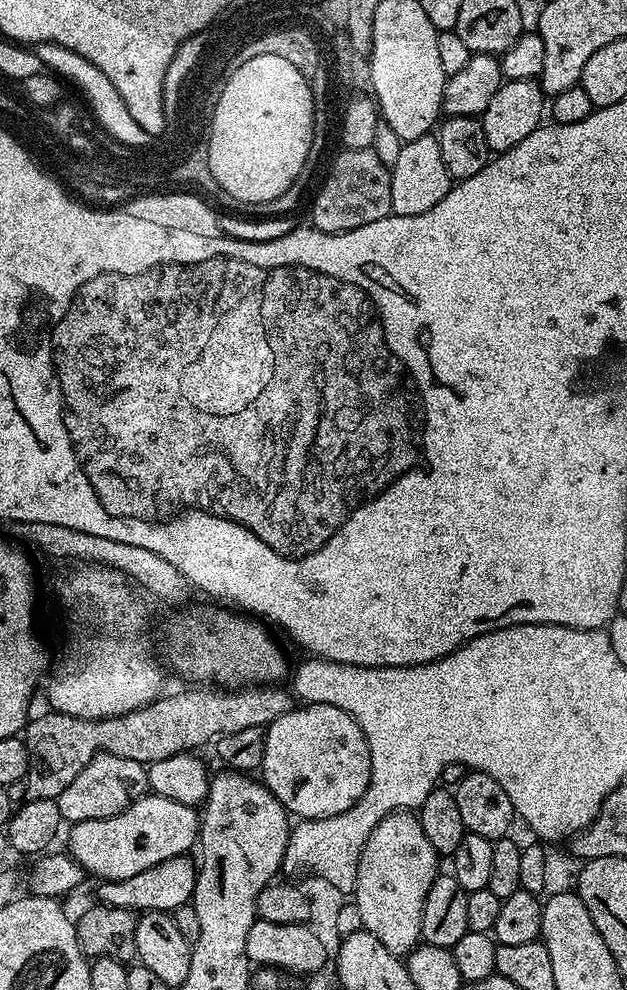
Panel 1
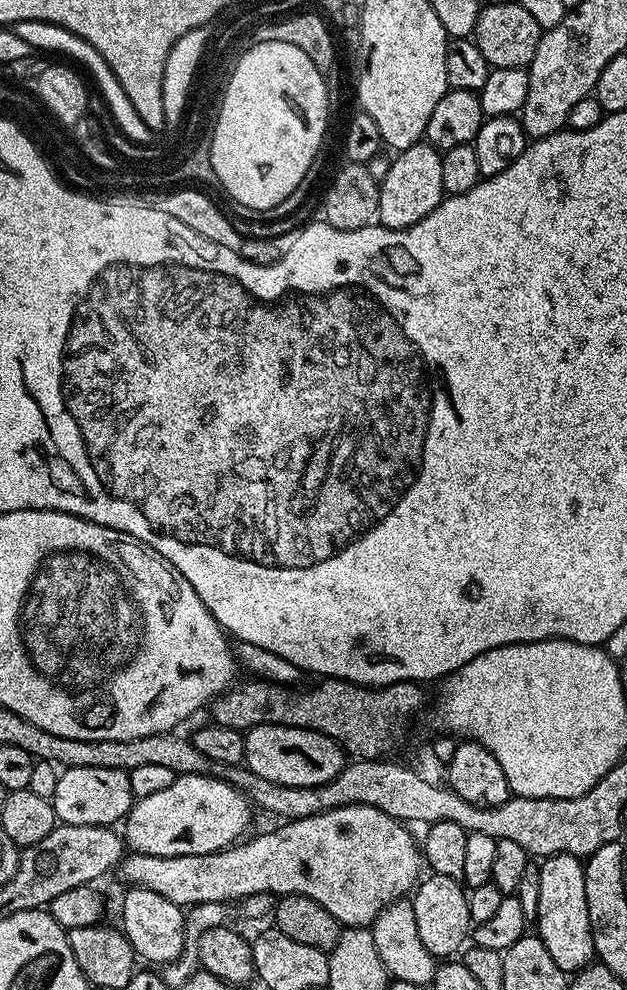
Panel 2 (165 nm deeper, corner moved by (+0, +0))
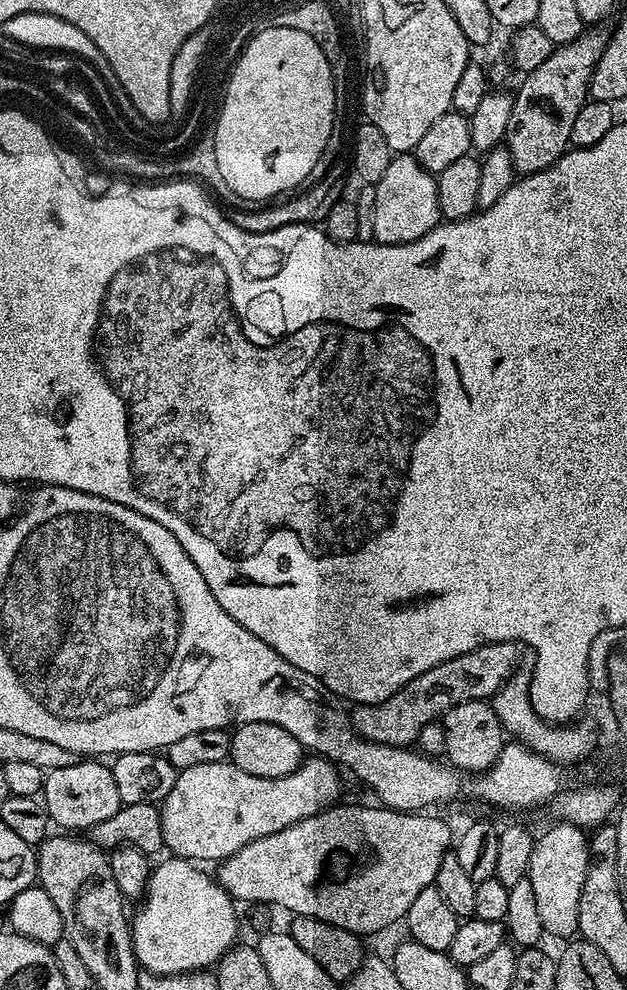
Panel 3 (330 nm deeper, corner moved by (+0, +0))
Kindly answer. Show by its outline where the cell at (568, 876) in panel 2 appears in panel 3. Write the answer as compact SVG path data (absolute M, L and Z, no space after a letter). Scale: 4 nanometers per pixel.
M563 822L535 837L536 845L530 854L527 880L534 886L534 899L542 917L545 933L551 936L572 938L578 932L578 902L582 898L582 882L586 882L588 869L589 833L583 828Z

